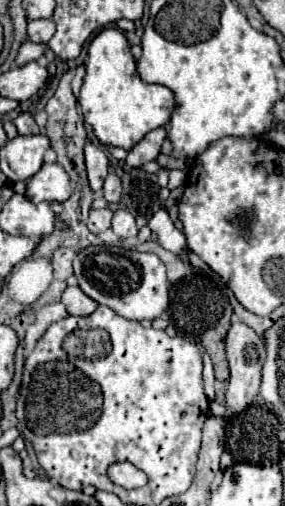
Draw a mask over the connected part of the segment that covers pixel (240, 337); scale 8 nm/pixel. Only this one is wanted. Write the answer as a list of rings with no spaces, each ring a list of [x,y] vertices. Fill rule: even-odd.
[[[243,322],[231,324],[227,338],[225,338],[225,344],[227,344],[227,360],[229,360],[229,370],[231,370],[229,384],[227,384],[227,390],[225,390],[225,400],[227,400],[229,414],[239,414],[251,404],[251,400],[259,392],[261,366],[263,366],[263,360],[265,360],[265,344],[263,344],[263,338]]]

